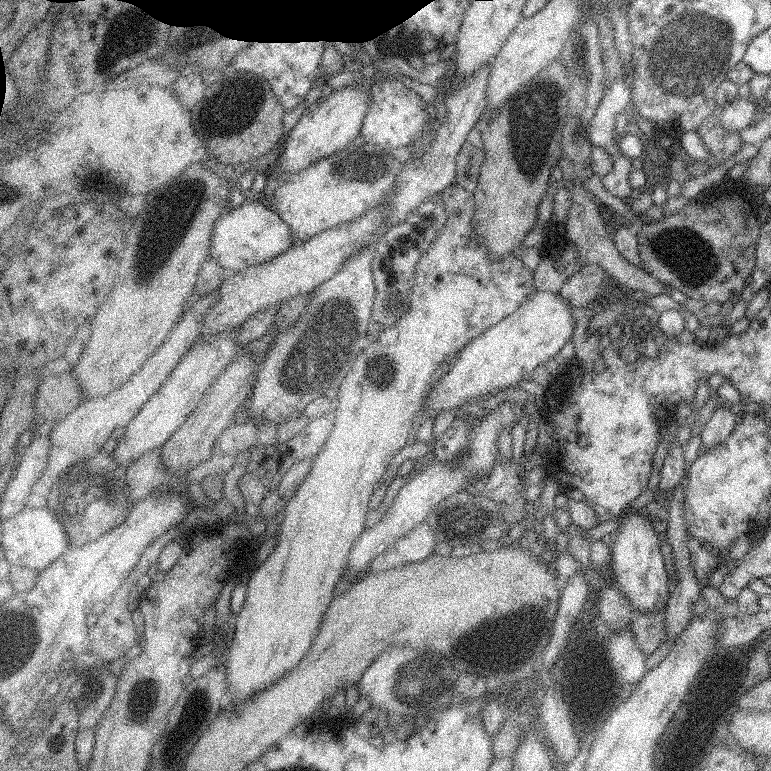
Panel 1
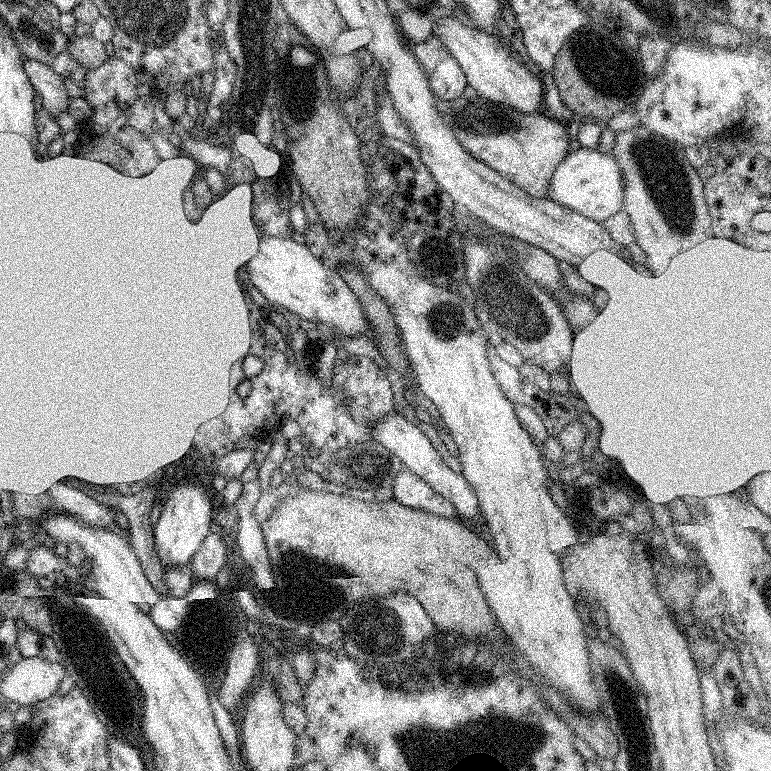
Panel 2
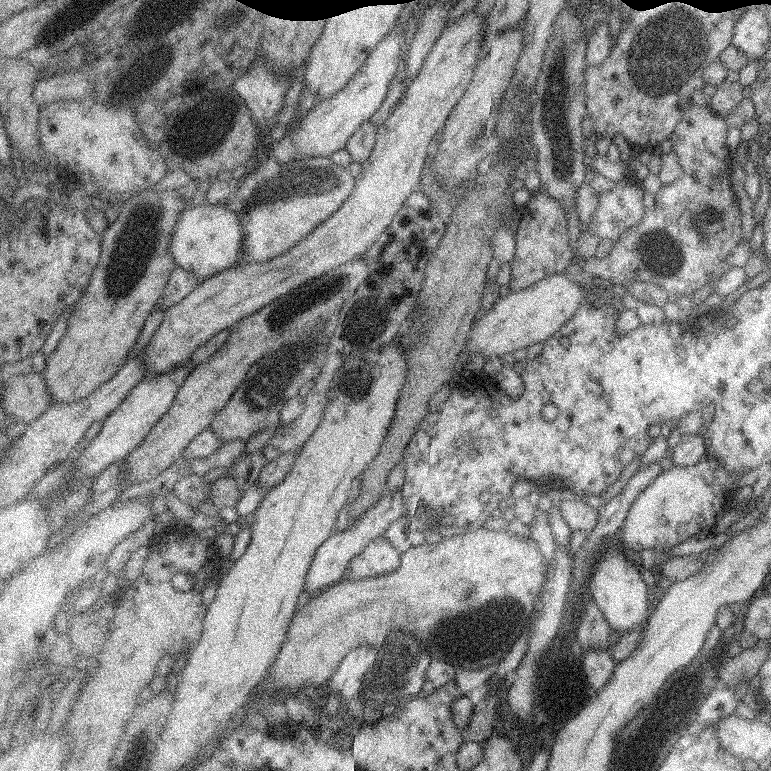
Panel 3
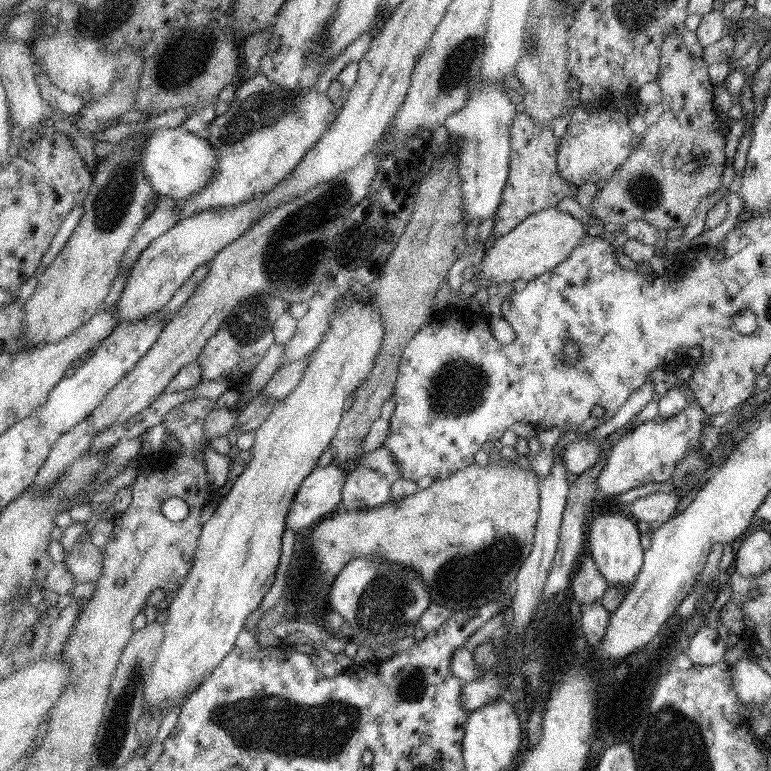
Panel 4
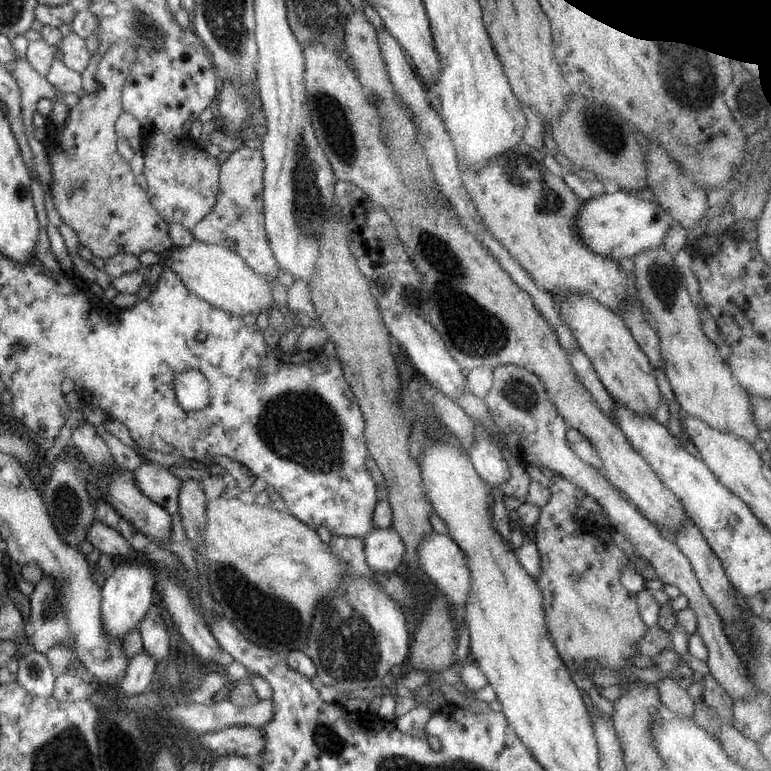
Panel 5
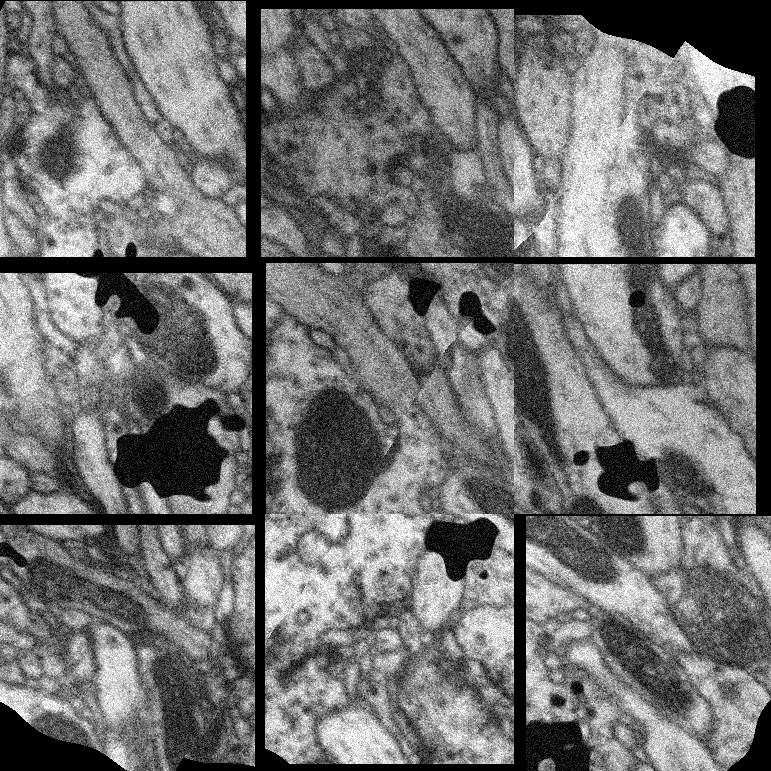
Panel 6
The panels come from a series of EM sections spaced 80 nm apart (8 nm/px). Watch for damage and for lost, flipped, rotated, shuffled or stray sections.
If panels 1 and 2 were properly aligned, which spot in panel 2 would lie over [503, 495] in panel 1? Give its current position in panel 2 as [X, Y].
[323, 440]

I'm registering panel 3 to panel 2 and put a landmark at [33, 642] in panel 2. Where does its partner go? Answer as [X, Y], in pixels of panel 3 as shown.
[732, 691]

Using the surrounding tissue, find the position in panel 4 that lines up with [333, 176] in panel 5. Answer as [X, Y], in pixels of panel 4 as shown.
[444, 130]

